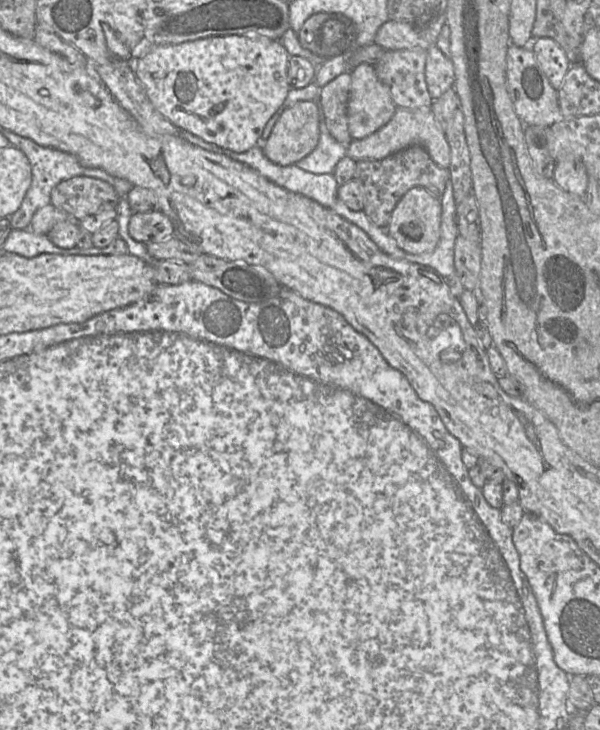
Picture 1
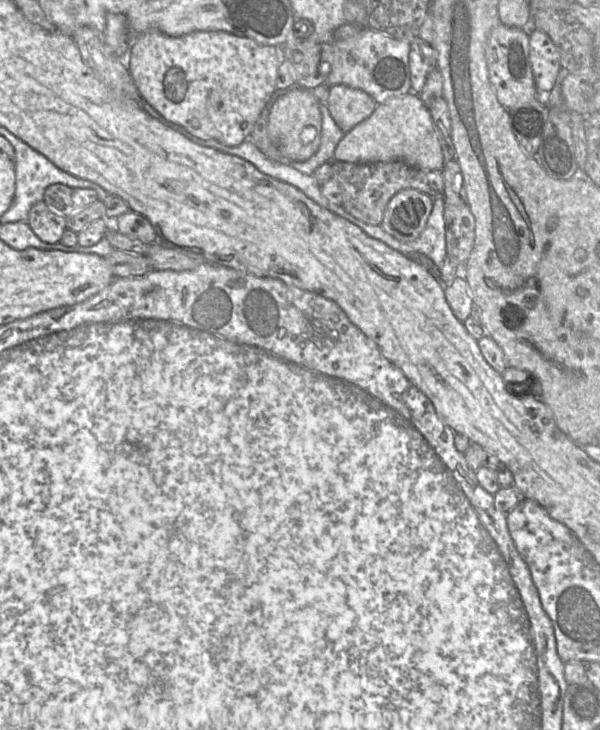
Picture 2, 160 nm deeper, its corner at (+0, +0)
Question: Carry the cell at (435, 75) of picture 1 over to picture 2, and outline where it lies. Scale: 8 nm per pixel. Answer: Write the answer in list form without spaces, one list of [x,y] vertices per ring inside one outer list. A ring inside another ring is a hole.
[[[420,38],[410,42],[408,65],[410,70],[411,91],[419,94],[428,72],[436,68],[437,53],[433,46]]]

